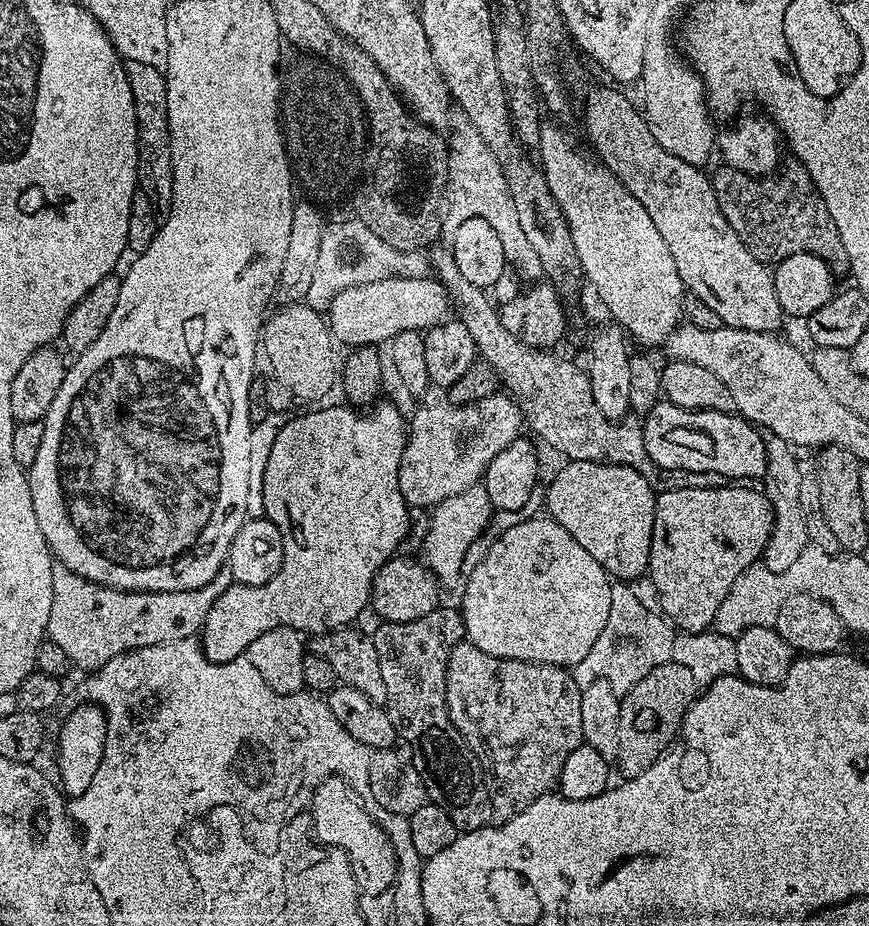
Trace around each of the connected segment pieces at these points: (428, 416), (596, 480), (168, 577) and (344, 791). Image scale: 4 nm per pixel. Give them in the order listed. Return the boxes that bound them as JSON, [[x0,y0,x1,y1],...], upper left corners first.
[[398,394,521,510],[547,461,657,581],[117,504,248,594],[312,775,396,897]]

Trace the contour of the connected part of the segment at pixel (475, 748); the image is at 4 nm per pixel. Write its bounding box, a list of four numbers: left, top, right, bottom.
[446,642,584,821]

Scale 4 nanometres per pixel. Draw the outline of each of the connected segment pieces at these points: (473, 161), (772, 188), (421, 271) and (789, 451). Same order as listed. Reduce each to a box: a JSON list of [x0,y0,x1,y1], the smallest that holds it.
[[445,110,545,284],[710,168,844,266],[306,220,430,314],[762,435,809,572]]

